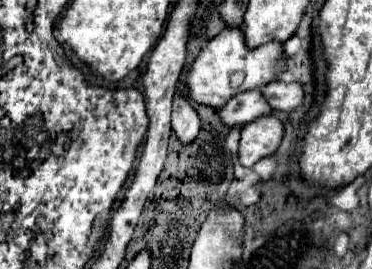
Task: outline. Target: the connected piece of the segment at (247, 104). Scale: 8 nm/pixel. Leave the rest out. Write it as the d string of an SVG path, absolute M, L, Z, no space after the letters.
M259 89L237 93L219 109L221 123L227 127L245 125L245 123L257 119L257 115L265 115L265 113L269 113L269 103L265 103L265 99L261 99Z

